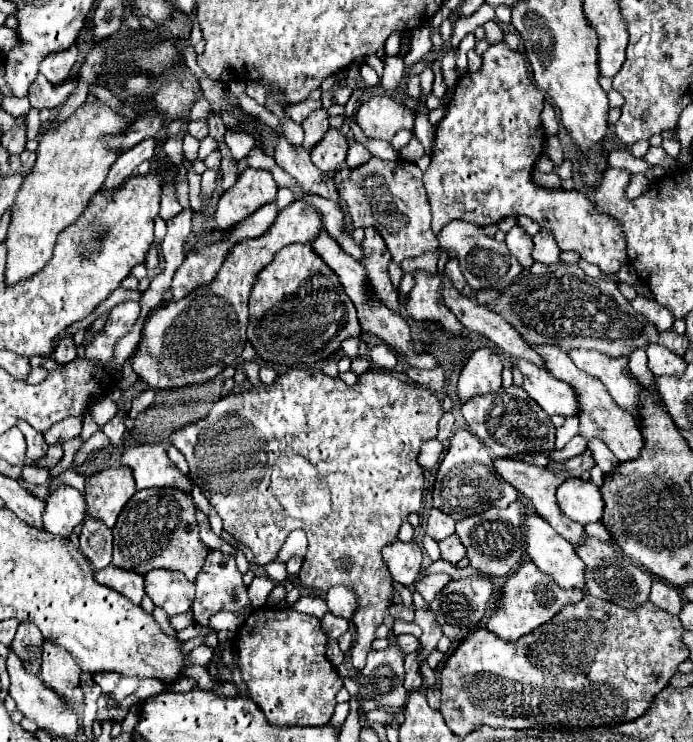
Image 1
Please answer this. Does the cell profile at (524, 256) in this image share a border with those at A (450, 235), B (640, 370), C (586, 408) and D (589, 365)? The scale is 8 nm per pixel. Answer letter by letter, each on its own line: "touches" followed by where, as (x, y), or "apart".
A: touches (514, 256)
B: apart
C: apart
D: apart

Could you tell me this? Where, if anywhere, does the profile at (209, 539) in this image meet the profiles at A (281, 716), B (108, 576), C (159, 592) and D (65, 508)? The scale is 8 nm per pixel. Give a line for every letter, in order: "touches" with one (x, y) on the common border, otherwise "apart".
A: apart
B: apart
C: apart
D: apart

